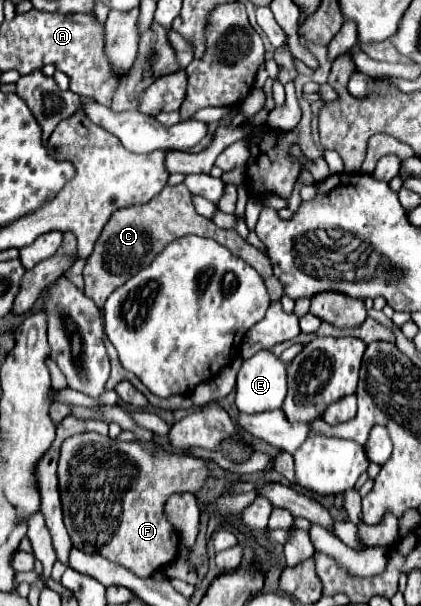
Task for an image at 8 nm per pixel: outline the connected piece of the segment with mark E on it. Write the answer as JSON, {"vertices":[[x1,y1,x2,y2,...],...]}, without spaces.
{"vertices":[[259,351,243,361,235,389,235,403,241,413,279,409,281,399,285,399,285,391,285,363,271,351]]}

